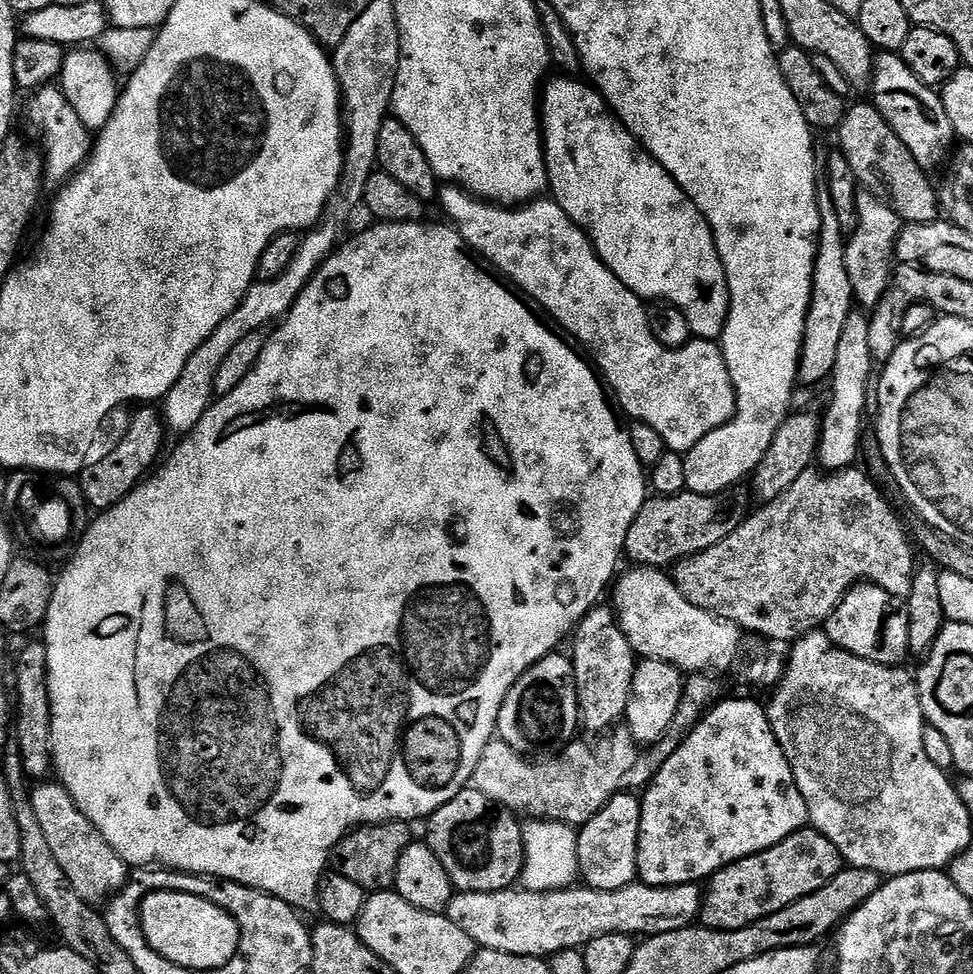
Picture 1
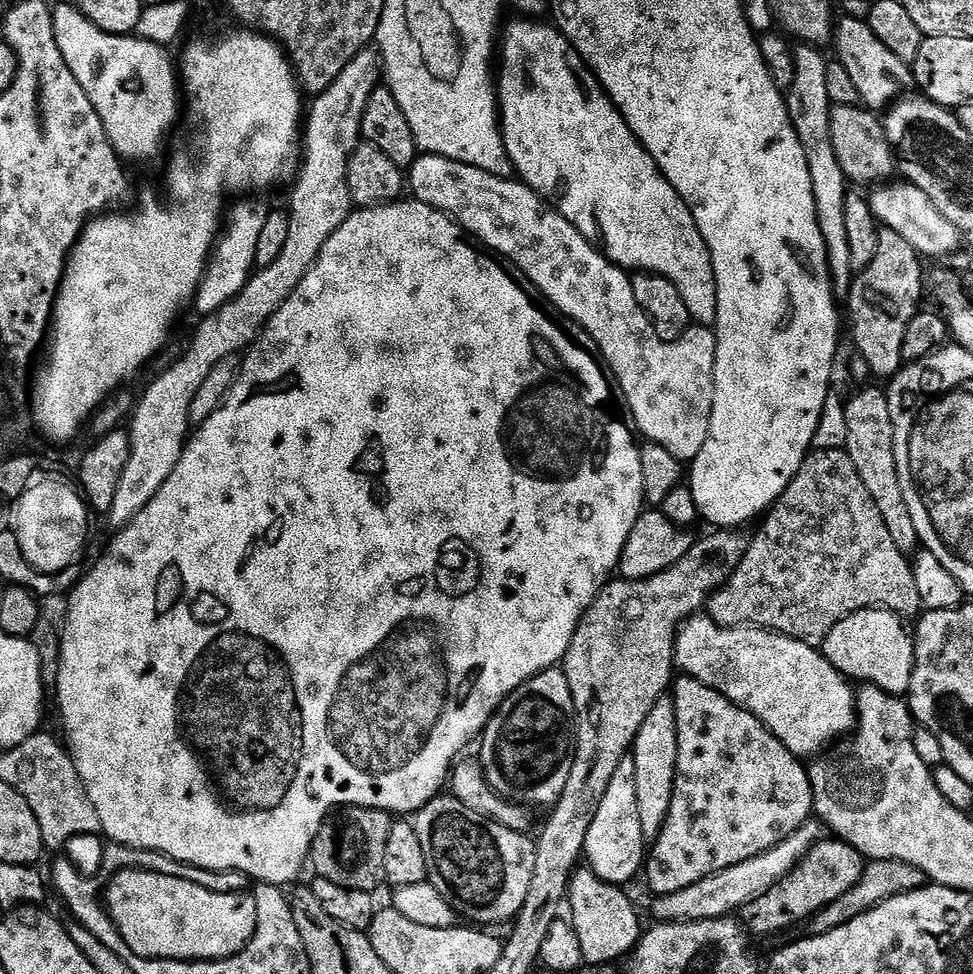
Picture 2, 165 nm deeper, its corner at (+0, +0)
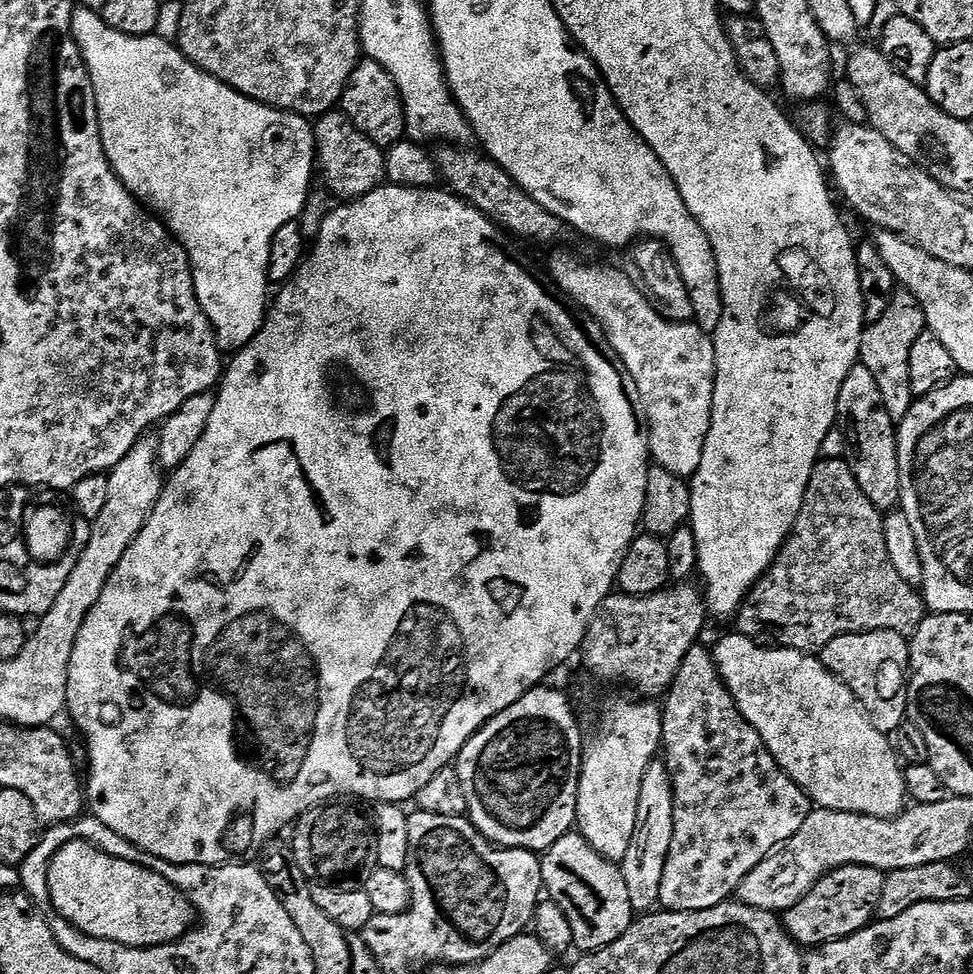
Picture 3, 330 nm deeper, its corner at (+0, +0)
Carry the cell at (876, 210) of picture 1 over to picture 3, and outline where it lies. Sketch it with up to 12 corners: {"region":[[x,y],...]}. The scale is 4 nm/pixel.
{"region":[[893,295],[862,334],[859,363],[897,422],[914,399],[910,350],[922,306]]}

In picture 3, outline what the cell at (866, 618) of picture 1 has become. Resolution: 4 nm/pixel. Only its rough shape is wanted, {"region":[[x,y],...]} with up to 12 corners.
{"region":[[851,632],[818,658],[885,734],[906,724],[909,641]]}

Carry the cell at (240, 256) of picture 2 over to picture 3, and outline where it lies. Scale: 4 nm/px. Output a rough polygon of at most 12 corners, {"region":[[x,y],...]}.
{"region":[[77,7],[118,178],[221,353],[314,188],[305,117]]}

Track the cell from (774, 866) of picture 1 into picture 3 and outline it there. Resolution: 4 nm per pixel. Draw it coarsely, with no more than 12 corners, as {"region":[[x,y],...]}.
{"region":[[847,864],[790,910],[801,949],[858,934],[877,919],[885,872]]}

